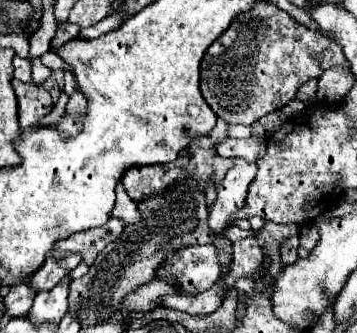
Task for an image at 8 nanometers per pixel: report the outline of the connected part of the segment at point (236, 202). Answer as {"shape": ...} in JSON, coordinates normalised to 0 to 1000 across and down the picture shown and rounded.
{"shape":[[[653,471],[653,502],[630,520],[608,556],[608,598],[585,628],[585,682],[602,700],[625,700],[641,682],[641,646],[675,628],[686,610],[686,574],[720,526],[720,489]]]}

